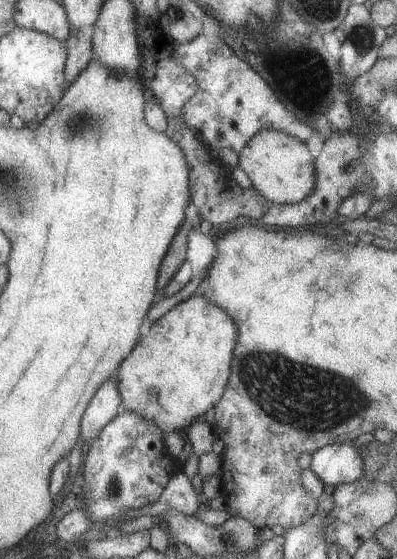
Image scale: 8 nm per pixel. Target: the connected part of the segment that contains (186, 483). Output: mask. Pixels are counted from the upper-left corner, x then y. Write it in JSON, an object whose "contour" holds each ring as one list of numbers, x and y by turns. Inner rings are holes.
{"contour":[[177,470,163,488,160,496,151,505,149,511,156,514,165,513,168,509,180,511,183,515,192,516,202,508,191,486,190,478,185,477,181,470]]}

